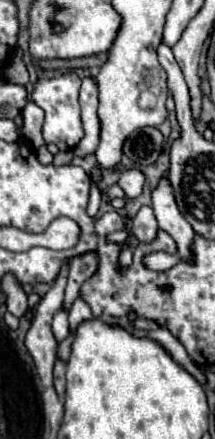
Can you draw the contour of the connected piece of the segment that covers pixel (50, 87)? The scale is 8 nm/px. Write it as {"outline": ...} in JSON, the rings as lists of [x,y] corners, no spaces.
{"outline":[[[74,72],[54,76],[54,78],[38,78],[34,82],[34,88],[30,92],[30,102],[40,106],[46,114],[44,126],[42,126],[42,136],[44,136],[46,144],[54,142],[60,150],[72,150],[82,140],[84,130],[82,130],[82,120],[80,120],[78,90],[80,90],[80,78]]]}

